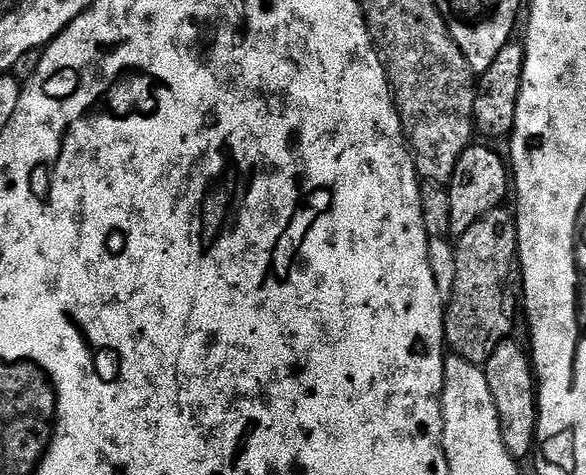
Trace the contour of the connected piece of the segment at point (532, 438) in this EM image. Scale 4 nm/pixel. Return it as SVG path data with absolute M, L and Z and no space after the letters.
M514 339L503 341L497 350L493 350L493 358L485 366L489 388L493 390L493 400L501 418L505 446L516 458L527 456L537 444L537 425L539 423L539 410L537 407L537 377L533 361L528 349L514 344Z

